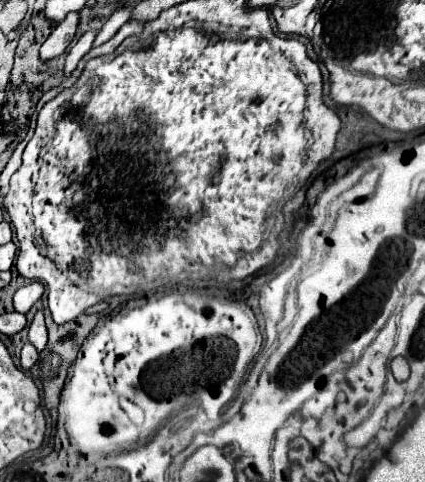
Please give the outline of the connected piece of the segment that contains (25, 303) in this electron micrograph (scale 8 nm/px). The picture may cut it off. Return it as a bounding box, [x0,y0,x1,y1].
[13,281,43,313]

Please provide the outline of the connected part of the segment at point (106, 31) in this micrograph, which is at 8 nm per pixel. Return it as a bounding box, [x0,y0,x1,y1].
[95,7,131,45]

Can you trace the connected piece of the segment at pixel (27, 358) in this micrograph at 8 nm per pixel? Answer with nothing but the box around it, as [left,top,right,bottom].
[21,343,37,369]

